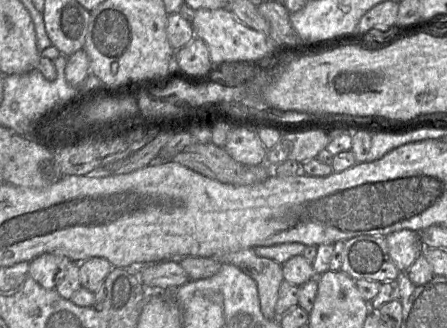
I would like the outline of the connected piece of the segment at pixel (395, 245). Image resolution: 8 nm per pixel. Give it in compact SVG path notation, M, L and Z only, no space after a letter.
M402 229L385 236L389 255L400 271L410 268L425 248L418 232Z

